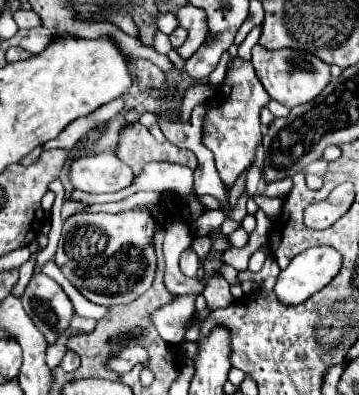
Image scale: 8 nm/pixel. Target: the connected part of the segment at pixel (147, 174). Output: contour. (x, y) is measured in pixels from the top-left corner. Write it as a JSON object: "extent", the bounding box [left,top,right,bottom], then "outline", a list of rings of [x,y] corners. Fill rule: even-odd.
{"extent":[71,162,195,204],"outline":[[[151,162],[135,178],[135,182],[119,192],[89,194],[80,190],[73,190],[71,200],[98,204],[121,201],[139,191],[167,192],[167,190],[177,192],[183,200],[195,198],[195,194],[193,194],[193,170],[183,166],[183,164]]]}

